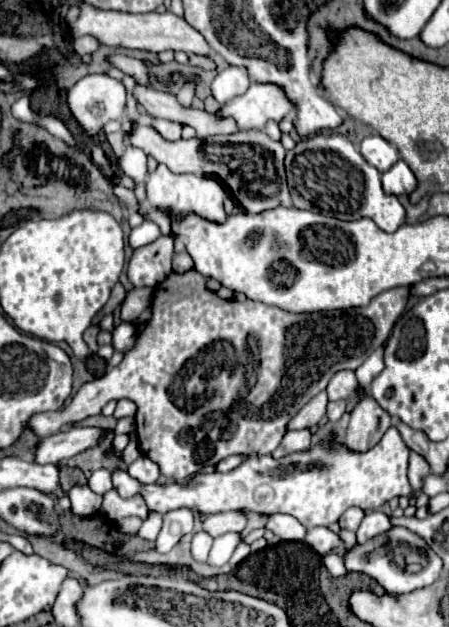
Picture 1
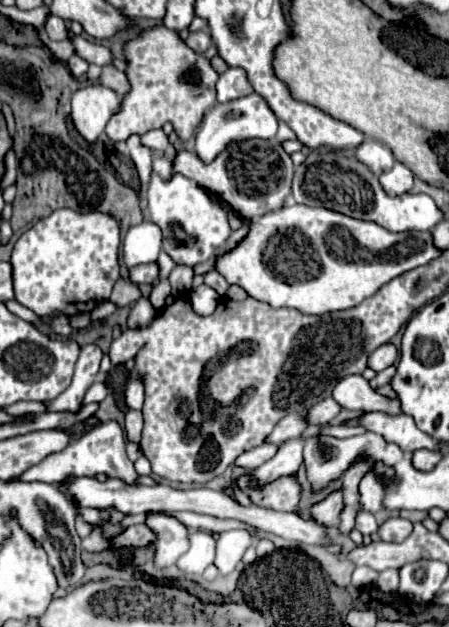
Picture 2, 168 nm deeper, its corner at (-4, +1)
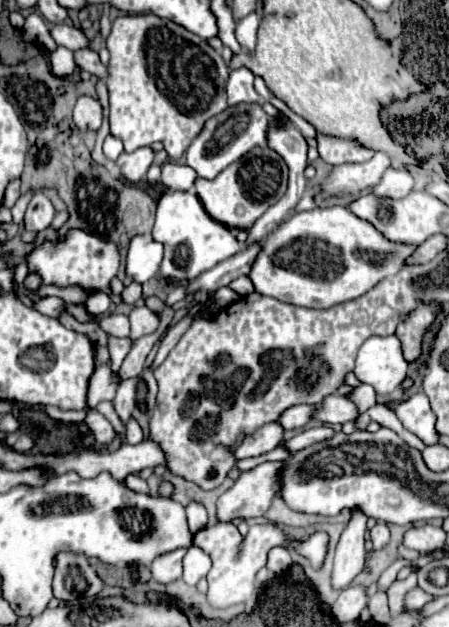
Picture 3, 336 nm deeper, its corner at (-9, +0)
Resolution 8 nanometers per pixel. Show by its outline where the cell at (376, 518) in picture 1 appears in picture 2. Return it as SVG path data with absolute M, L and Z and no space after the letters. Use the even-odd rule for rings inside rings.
M387 518L379 526L377 534L383 542L403 542L411 534L411 530L413 530L413 524L409 520L405 520L405 518Z

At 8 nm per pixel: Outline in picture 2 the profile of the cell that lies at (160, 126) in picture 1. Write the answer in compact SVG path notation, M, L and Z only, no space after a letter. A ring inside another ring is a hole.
M149 130L149 134L141 136L141 142L153 152L163 152L169 146L169 136L163 130Z

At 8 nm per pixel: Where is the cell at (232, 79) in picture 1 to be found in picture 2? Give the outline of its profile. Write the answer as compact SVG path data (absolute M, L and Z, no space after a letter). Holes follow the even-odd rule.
M227 68L219 76L215 88L217 88L219 102L229 102L253 92L253 86L249 86L249 80L245 78L245 70L241 68Z

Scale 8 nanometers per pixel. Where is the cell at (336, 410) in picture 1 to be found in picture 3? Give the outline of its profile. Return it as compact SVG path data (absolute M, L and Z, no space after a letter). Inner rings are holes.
M310 405L288 407L288 409L278 417L278 423L282 425L282 429L284 429L284 431L304 427L304 425L312 419L312 411L314 411L314 409L316 409L316 407L310 407Z

